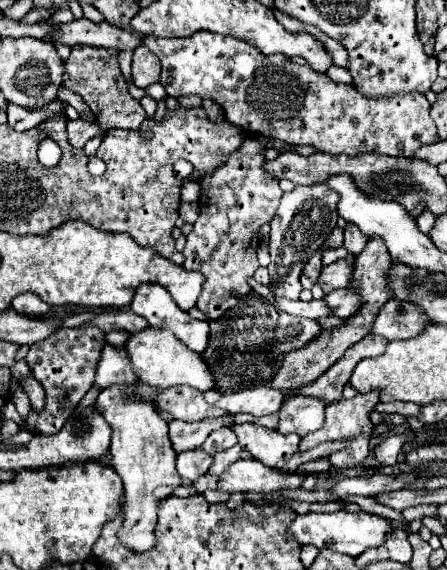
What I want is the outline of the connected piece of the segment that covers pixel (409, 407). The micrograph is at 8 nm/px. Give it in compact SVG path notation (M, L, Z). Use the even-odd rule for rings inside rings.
M379 402L375 408L380 413L397 413L405 417L416 417L419 414L421 407L412 402Z

